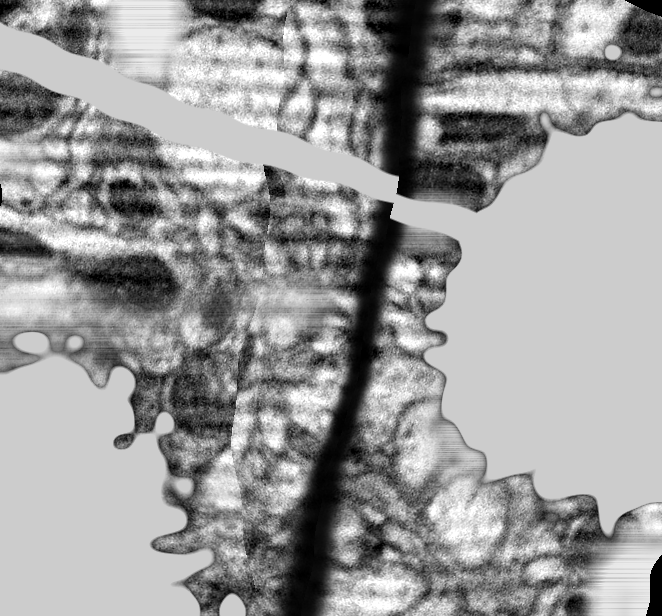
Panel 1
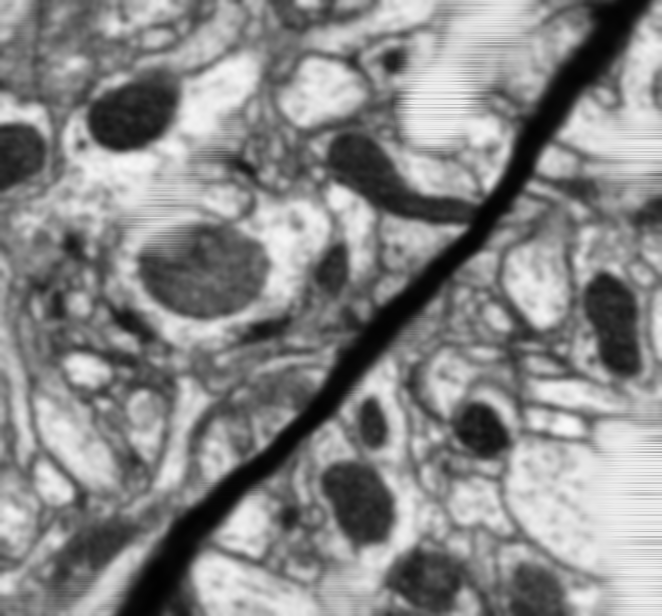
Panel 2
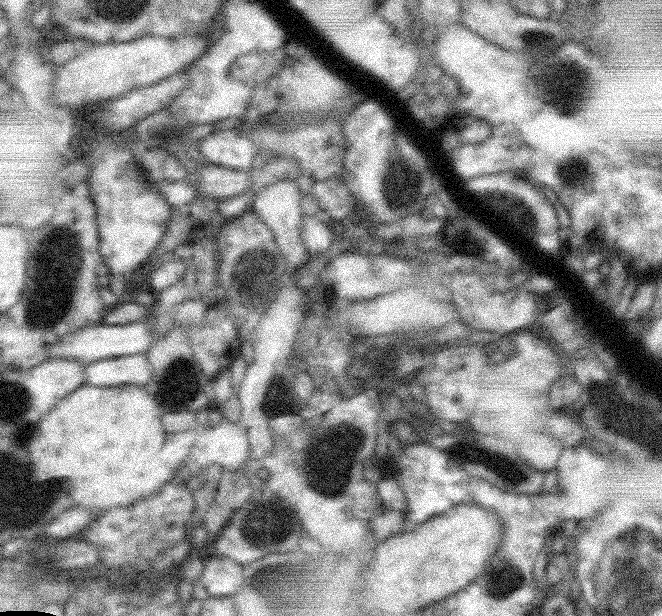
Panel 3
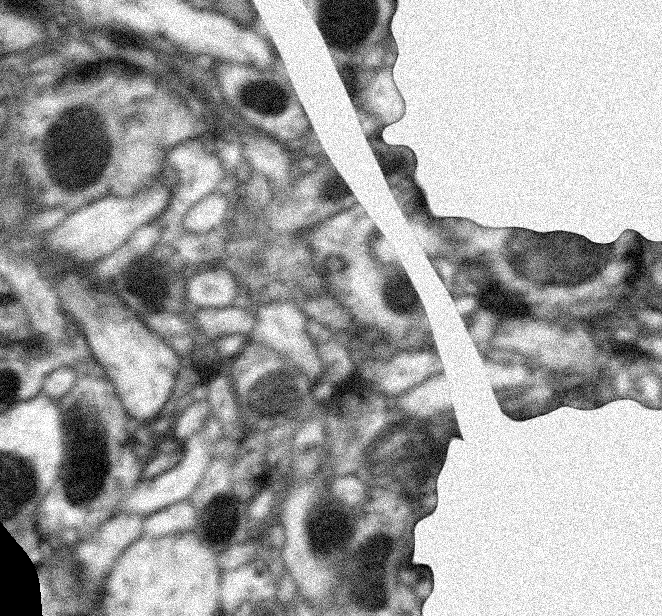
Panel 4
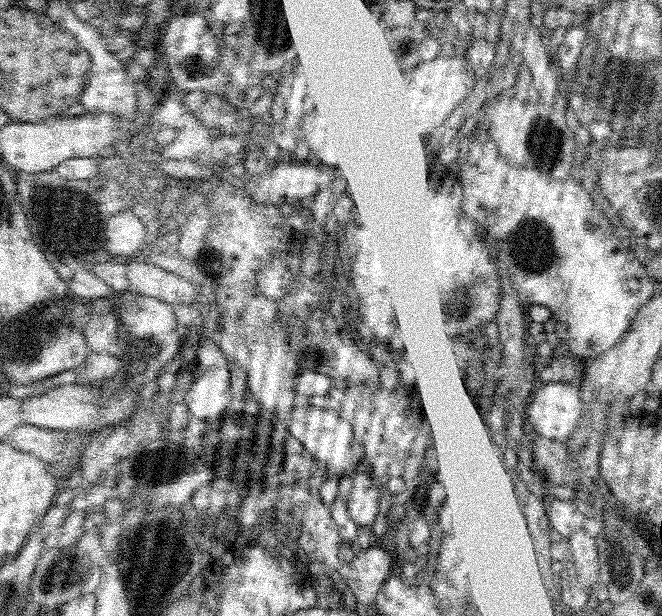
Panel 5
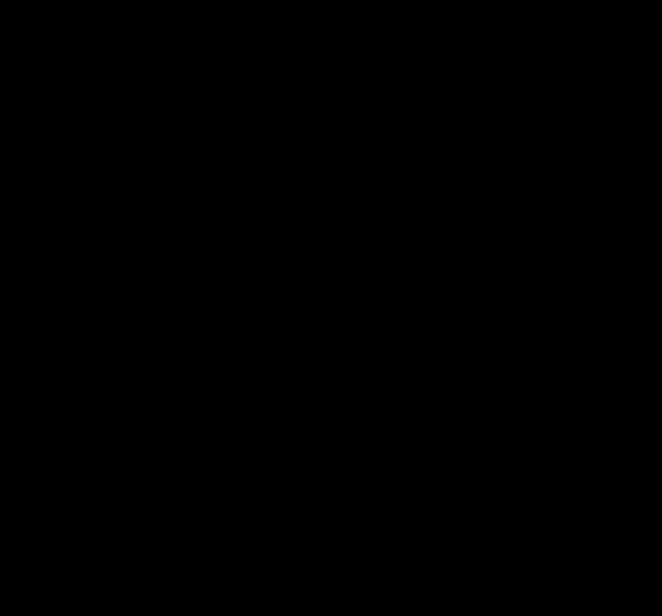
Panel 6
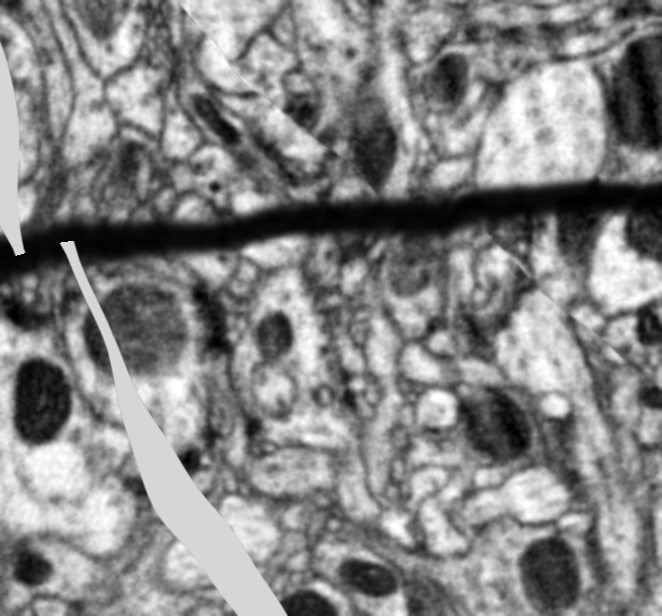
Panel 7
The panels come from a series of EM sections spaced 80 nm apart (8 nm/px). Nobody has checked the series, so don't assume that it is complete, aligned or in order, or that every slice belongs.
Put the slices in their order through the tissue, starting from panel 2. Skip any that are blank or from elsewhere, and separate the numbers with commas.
2, 3, 4, 7, 1, 5

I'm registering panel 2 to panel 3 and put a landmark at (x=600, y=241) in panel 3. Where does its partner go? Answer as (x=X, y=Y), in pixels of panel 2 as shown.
(x=72, y=265)

